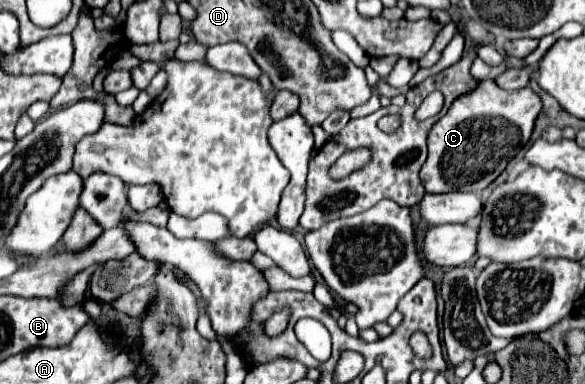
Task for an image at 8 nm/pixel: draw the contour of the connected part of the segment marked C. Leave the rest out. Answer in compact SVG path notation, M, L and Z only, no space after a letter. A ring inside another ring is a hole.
M490 79L478 81L476 89L458 97L428 133L428 159L420 171L426 191L482 193L528 143L540 109L542 101L530 87L504 91Z

